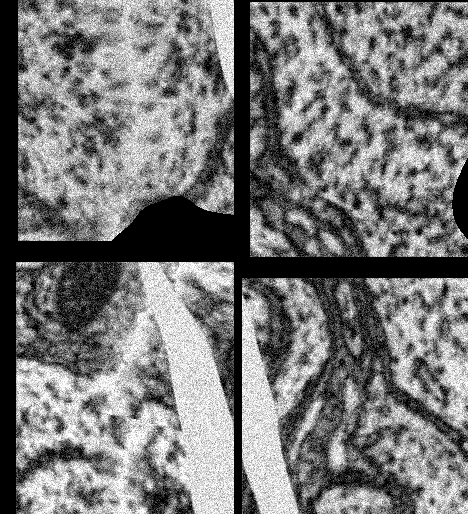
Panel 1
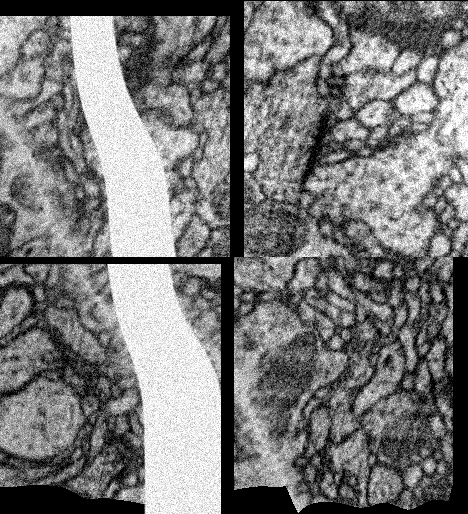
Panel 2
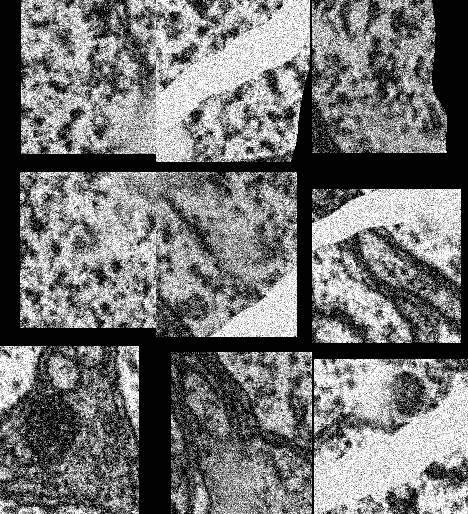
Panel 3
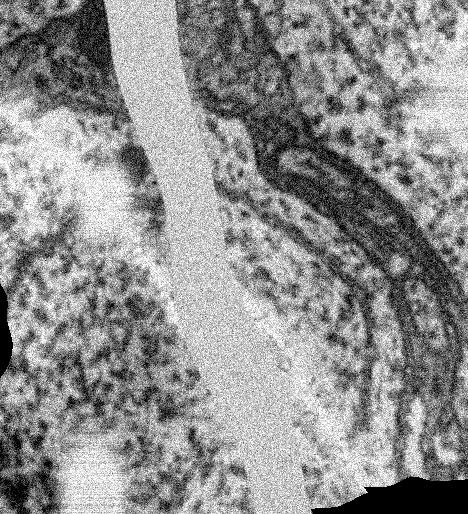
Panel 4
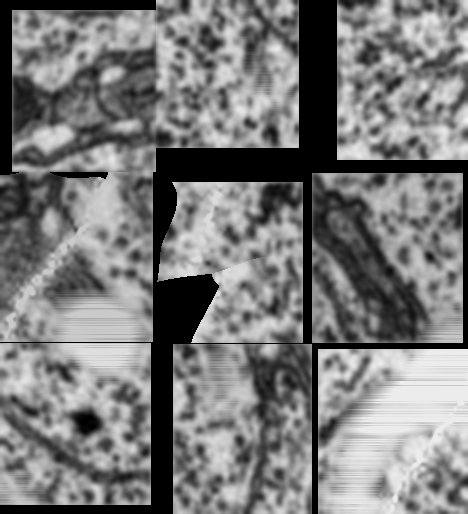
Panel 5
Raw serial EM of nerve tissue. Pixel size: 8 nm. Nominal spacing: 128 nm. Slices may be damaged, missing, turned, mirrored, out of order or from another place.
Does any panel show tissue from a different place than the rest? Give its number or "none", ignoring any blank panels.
2

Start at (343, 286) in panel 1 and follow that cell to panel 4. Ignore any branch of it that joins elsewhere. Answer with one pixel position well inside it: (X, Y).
(425, 307)

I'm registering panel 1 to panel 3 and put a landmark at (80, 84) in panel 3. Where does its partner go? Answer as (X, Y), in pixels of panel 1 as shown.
(202, 69)

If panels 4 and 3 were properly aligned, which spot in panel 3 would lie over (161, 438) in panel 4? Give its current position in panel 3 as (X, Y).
(130, 301)

